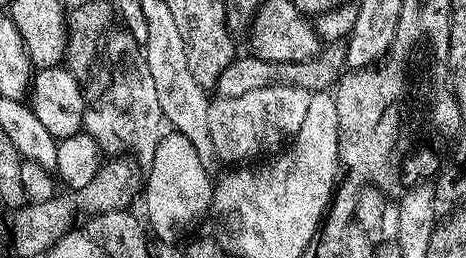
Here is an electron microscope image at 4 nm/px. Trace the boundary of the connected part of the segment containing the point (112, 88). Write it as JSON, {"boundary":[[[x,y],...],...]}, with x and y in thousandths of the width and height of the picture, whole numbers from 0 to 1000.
{"boundary":[[[300,248],[251,252],[245,267],[230,271],[210,314],[187,329],[178,372],[178,500],[208,547],[217,585],[234,601],[268,601],[279,578],[288,612],[328,612],[337,558],[350,527],[350,457],[324,275],[315,275]]]}

